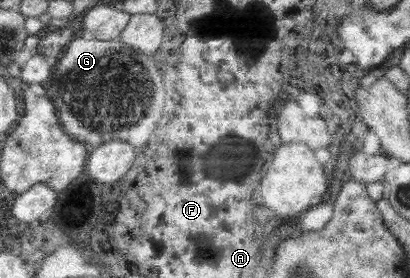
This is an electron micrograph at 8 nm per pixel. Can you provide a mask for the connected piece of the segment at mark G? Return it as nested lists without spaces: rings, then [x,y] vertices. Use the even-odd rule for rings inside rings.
[[[89,36],[73,39],[63,55],[53,62],[48,80],[47,96],[59,112],[62,129],[81,142],[91,140],[91,144],[103,144],[107,140],[123,140],[133,146],[143,146],[151,130],[155,130],[155,122],[159,122],[159,114],[151,110],[155,98],[163,94],[159,70],[151,66],[151,58],[120,40],[102,41]]]

